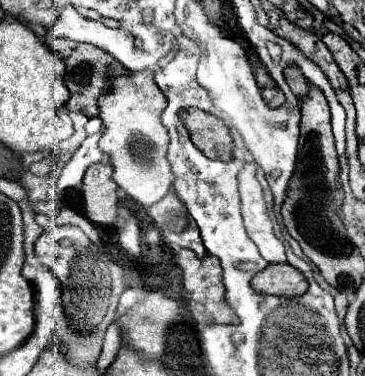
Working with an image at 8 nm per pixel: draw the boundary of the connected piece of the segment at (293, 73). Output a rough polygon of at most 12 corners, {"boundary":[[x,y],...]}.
{"boundary":[[289,66],[285,78],[299,100],[309,94],[309,82],[299,68]]}

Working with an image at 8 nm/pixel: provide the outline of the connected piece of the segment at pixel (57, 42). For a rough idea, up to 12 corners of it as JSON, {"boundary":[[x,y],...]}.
{"boundary":[[47,36],[65,60],[67,108],[99,114],[97,98],[111,76],[125,74],[93,44]]}

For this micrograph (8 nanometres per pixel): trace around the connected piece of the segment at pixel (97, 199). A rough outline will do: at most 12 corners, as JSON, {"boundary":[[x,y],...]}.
{"boundary":[[111,164],[83,178],[85,214],[101,226],[117,216]]}

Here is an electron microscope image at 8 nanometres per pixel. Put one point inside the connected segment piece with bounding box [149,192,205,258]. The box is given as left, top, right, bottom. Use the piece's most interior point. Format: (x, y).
(176, 226)

